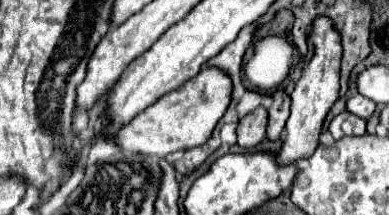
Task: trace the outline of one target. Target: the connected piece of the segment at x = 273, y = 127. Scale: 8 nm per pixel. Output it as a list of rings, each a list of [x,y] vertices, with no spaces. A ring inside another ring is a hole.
[[[277,90],[273,94],[273,104],[269,108],[269,124],[267,124],[267,138],[273,142],[281,138],[283,126],[289,118],[289,102],[291,98],[283,90]]]

